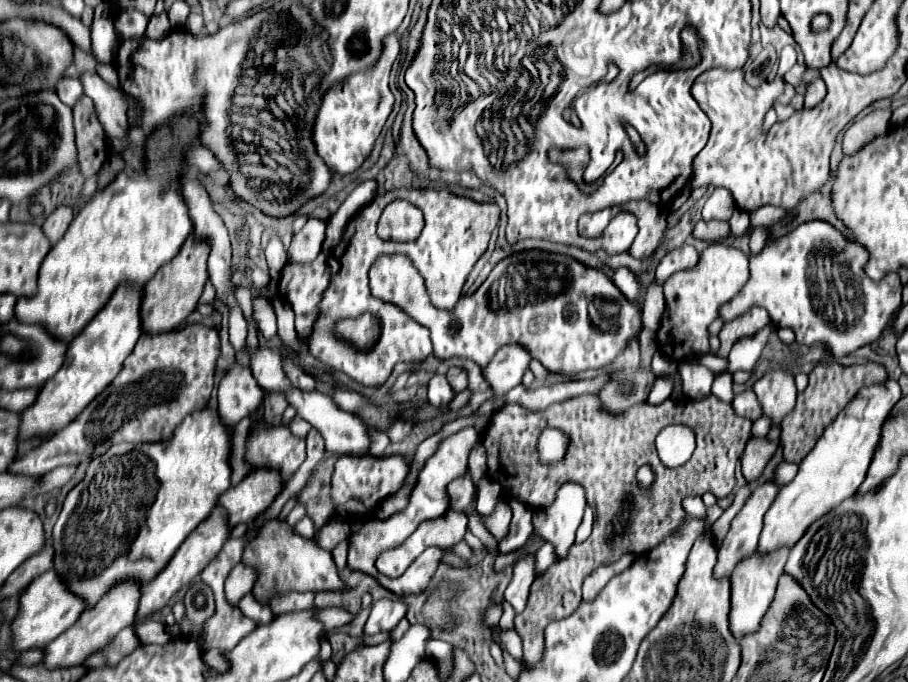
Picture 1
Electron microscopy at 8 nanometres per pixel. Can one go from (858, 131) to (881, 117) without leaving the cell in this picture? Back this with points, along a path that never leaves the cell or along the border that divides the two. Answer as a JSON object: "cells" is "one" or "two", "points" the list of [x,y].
{"cells":"one","points":[[868,126]]}

